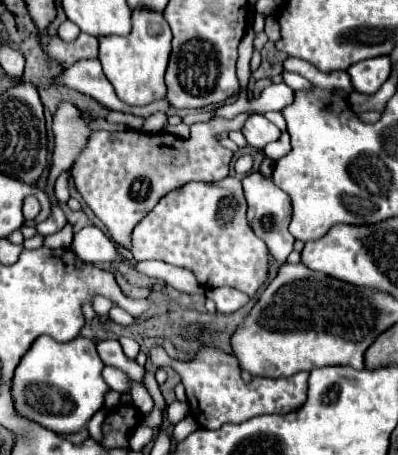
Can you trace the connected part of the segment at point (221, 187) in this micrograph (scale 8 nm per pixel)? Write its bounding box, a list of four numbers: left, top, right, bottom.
[131,176,269,298]

